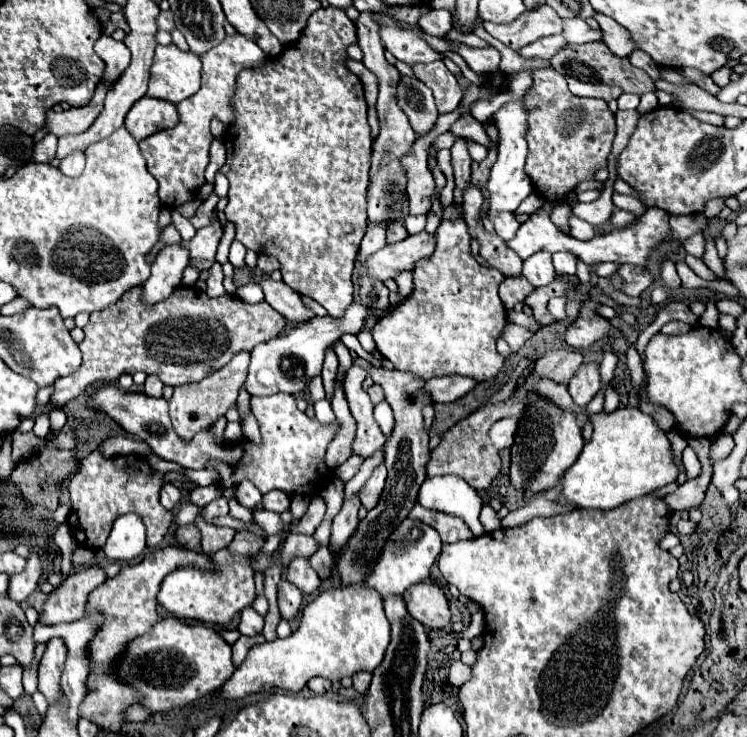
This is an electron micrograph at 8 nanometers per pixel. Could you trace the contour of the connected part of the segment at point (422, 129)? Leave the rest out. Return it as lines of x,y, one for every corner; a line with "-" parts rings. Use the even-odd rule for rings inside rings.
402,77
398,83
398,105
408,115
410,125
418,137
434,129
438,111
434,105
432,91
422,81

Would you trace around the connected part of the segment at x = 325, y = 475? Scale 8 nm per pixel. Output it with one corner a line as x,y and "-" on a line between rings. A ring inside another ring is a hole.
102,385
98,387
90,397
88,397
88,405
108,417
112,417
126,433
136,435
138,439
146,441
154,453
166,461
174,461
186,469
216,469
220,473
220,483
222,485
238,485
238,481
242,481
244,477
250,477
250,481
260,489
260,493
268,493
272,489
280,489
284,493
298,493
298,495
316,495
324,489
324,485
328,483
328,479
332,477
332,471
324,465
324,455
326,455
326,447
328,443
334,439
336,431
338,431
338,423
334,425
320,425
316,419
308,419
306,413
302,413
296,407
296,399
290,393
276,393
270,397
251,396
250,407
251,412
257,419
260,433
262,433
262,445
250,445
244,443
242,445
220,445
214,441
214,433
212,427
200,431
190,443
180,441
180,437
176,437
176,431
172,429
170,417
168,417
168,401
164,401
162,397
150,397
146,393
126,393
120,391
118,385

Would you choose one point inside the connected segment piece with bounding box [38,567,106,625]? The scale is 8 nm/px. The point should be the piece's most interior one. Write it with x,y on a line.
67,603

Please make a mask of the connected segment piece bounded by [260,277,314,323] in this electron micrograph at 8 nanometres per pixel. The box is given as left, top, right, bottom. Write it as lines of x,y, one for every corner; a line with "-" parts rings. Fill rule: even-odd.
262,279
260,287
266,295
266,301
278,311
282,313
288,321
292,323
306,323
310,319
314,319
314,311
310,307
306,307
306,303
302,301
302,295
296,293
294,289
290,289
284,281
274,281
274,279

